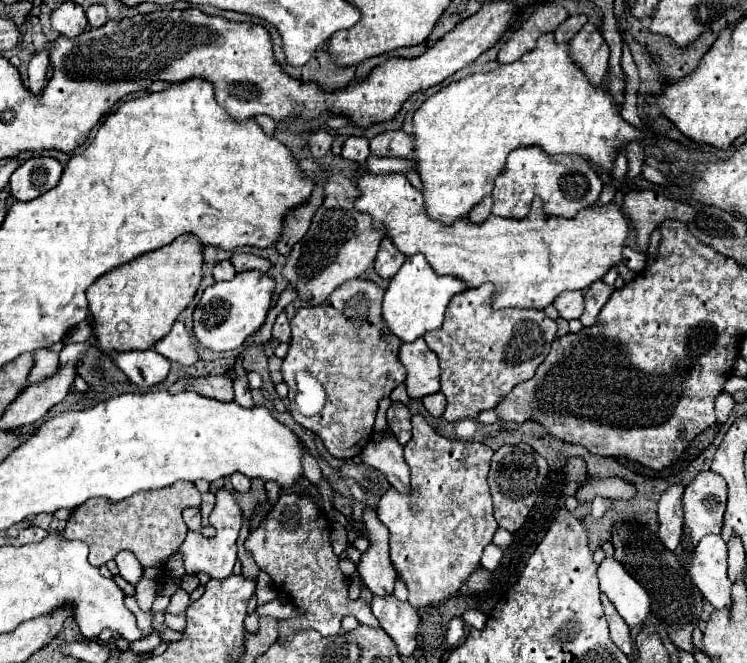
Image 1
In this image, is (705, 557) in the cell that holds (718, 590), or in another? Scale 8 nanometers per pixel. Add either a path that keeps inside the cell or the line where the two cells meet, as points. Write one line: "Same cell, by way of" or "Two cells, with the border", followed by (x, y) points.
Same cell, by way of (707, 570)

